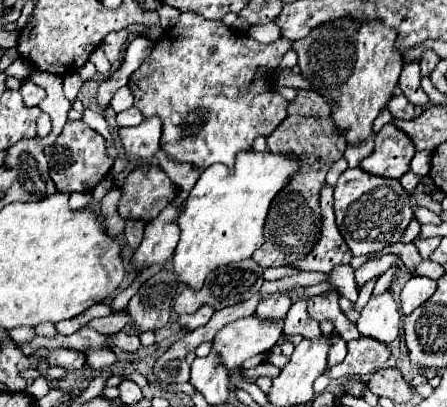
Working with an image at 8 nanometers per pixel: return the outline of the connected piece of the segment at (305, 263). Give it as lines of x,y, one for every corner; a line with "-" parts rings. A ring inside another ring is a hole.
324,185
320,193
320,207
322,207
322,235
316,247
294,265
302,271
322,271
328,273
334,265
348,263
352,259
352,253
348,251
348,245
344,243
336,221
334,221
334,197
332,187

